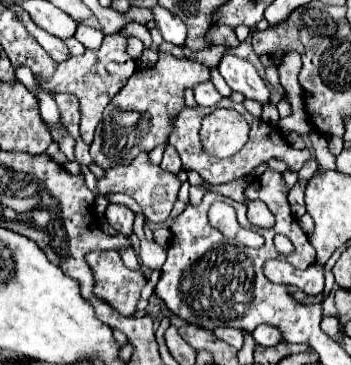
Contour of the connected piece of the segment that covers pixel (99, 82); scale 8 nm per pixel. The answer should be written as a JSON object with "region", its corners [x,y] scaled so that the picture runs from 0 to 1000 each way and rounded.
{"region":[[[342,88],[330,93],[308,93],[296,99],[291,121],[279,137],[256,137],[245,132],[239,148],[228,153],[199,153],[182,170],[160,175],[160,197],[142,214],[114,214],[97,208],[108,241],[120,252],[137,258],[165,258],[165,252],[194,252],[194,258],[217,258],[228,268],[228,307],[234,307],[234,329],[228,329],[228,367],[239,378],[245,395],[262,395],[268,384],[268,356],[291,329],[291,307],[308,290],[313,268],[359,230],[359,219],[382,203],[387,175],[382,164],[365,153],[359,142],[359,99],[348,99]]]}

